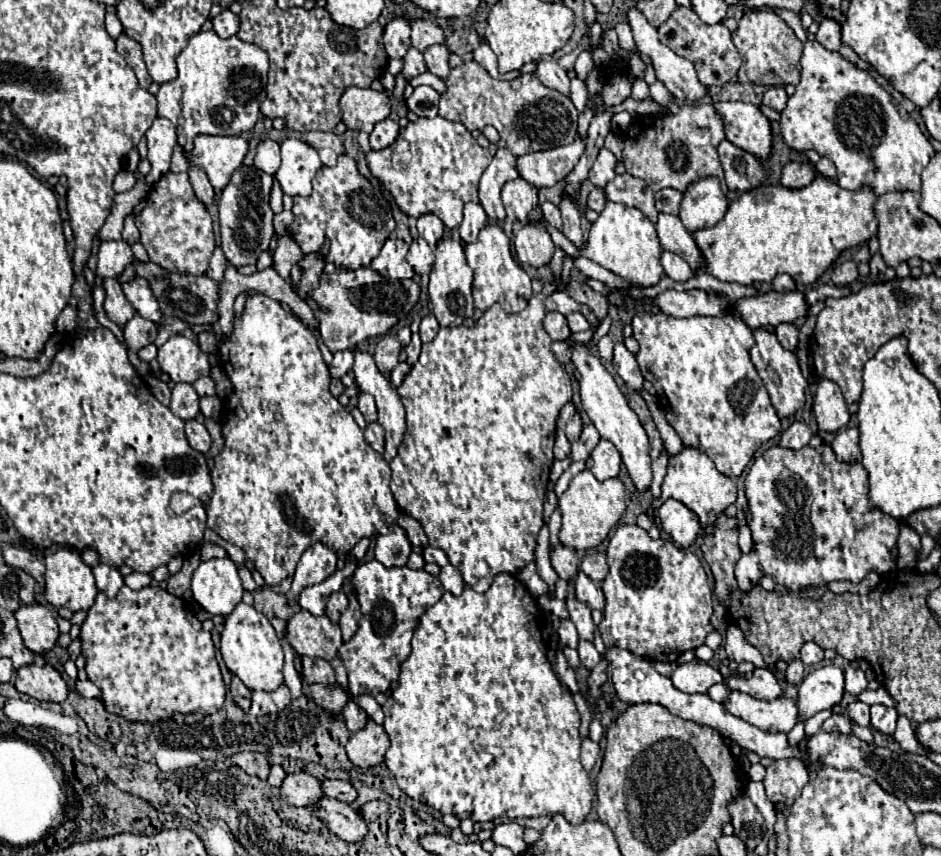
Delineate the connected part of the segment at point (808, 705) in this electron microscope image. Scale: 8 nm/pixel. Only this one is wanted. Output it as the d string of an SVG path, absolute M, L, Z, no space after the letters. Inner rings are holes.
M822 666L810 672L798 688L796 704L800 708L800 722L806 722L820 710L828 710L844 696L844 672L834 666Z

